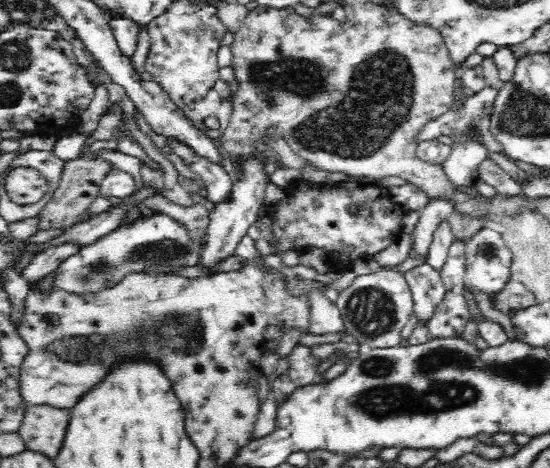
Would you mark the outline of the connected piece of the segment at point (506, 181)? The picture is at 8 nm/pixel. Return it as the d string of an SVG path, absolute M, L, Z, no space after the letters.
M490 157L486 158L478 168L479 177L482 182L492 185L496 193L504 198L520 196L526 200L532 201L533 198L523 193L523 187L512 179L508 168L502 168L497 162Z

